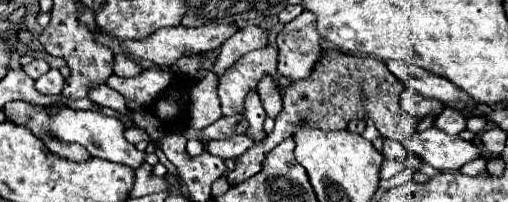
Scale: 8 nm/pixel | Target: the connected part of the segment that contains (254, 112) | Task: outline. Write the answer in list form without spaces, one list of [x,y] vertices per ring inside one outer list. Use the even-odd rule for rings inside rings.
[[[250,93],[248,99],[246,99],[246,113],[244,113],[246,121],[248,121],[248,129],[246,129],[246,135],[252,137],[254,143],[260,143],[264,141],[266,133],[262,129],[262,123],[266,119],[266,113],[262,109],[262,103],[258,99],[258,93]]]

